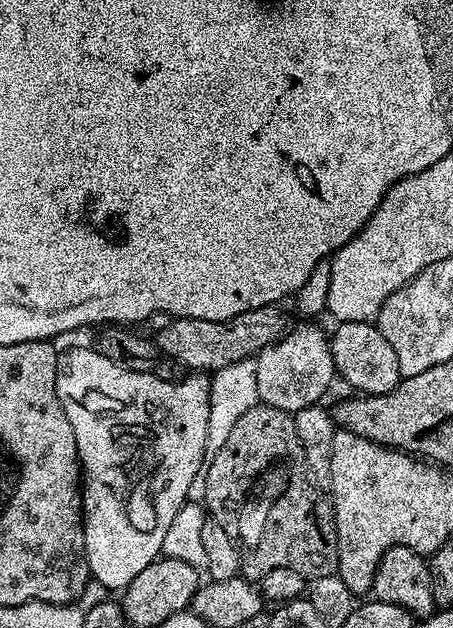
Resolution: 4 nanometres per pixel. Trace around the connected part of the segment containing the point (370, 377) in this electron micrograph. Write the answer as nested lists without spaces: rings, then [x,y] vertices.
[[[342,321],[335,327],[337,329],[330,333],[330,344],[339,380],[344,380],[352,388],[349,390],[369,397],[394,391],[396,384],[402,380],[398,358],[380,328],[370,321]]]

